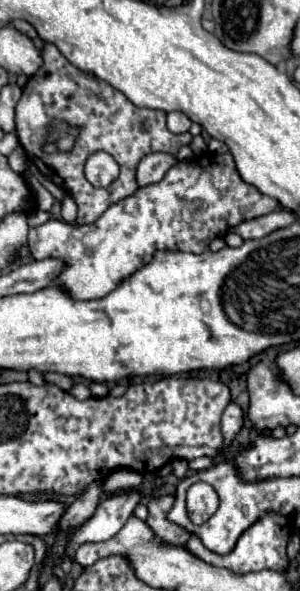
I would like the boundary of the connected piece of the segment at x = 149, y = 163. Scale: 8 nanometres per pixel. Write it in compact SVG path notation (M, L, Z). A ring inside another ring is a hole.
M148 153L138 163L138 185L146 187L152 183L160 183L166 171L176 165L176 157L170 153Z

